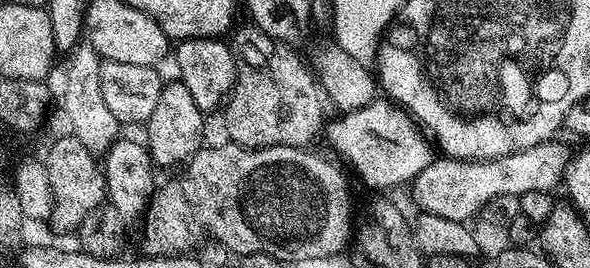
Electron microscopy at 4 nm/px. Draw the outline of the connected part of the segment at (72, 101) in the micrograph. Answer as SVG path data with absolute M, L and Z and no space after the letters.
M81 42L72 49L67 57L68 69L64 72L64 112L72 123L71 135L86 146L96 158L103 157L108 147L121 135L122 126L110 114L106 102L102 99L102 90L98 83L98 70L100 69L100 55L86 42Z

